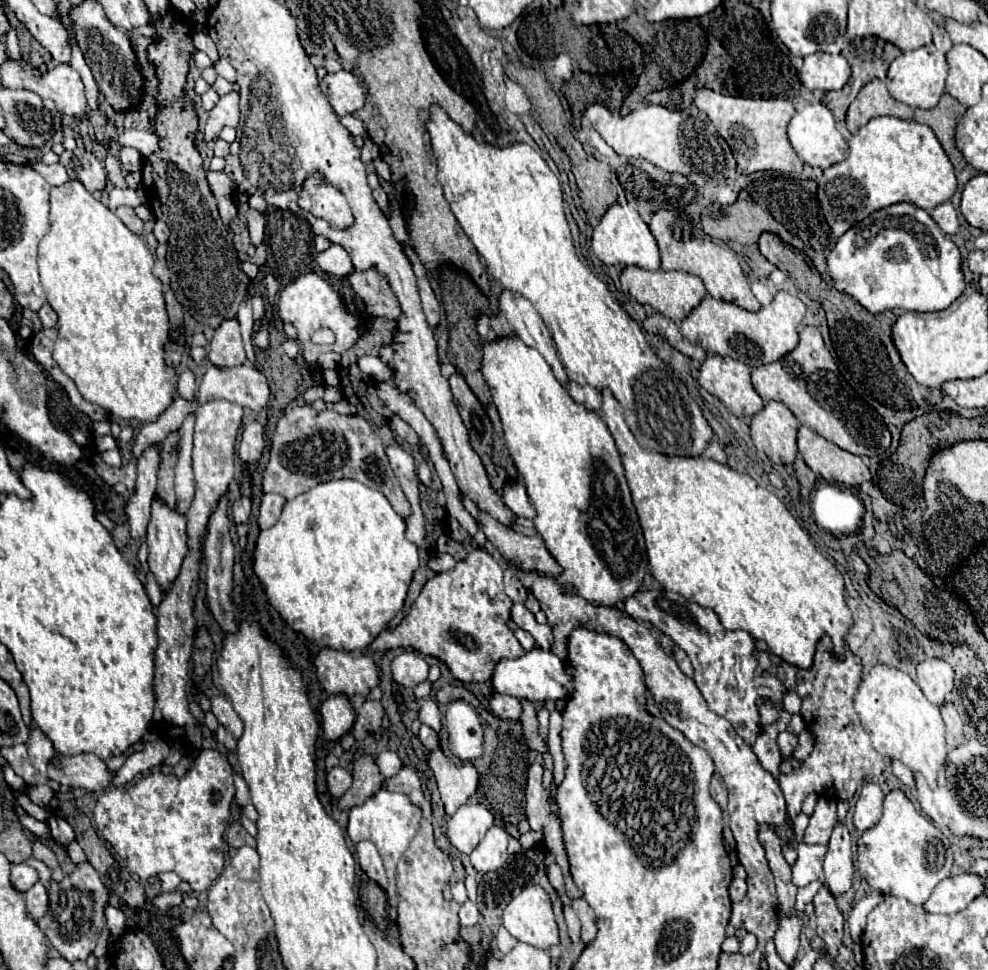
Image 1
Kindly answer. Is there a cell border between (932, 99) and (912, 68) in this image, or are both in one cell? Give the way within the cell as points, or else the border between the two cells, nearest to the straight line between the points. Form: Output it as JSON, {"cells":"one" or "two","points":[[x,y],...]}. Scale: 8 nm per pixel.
{"cells":"one","points":[[915,89]]}

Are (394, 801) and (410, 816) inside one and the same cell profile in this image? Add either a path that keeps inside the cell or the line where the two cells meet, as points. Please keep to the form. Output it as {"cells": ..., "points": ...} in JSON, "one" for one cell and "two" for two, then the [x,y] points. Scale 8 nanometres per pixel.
{"cells":"one","points":[[403,808]]}

